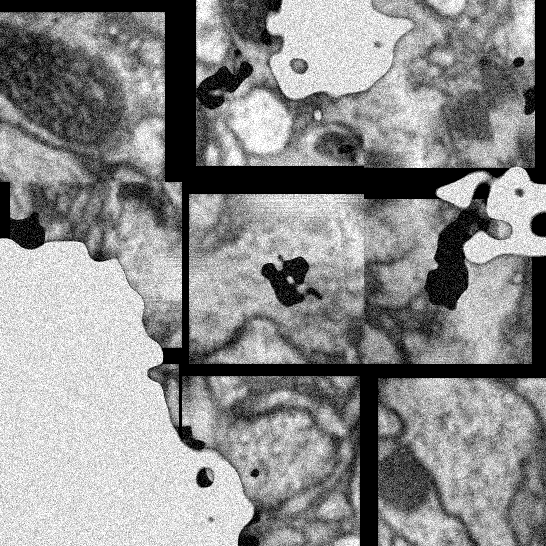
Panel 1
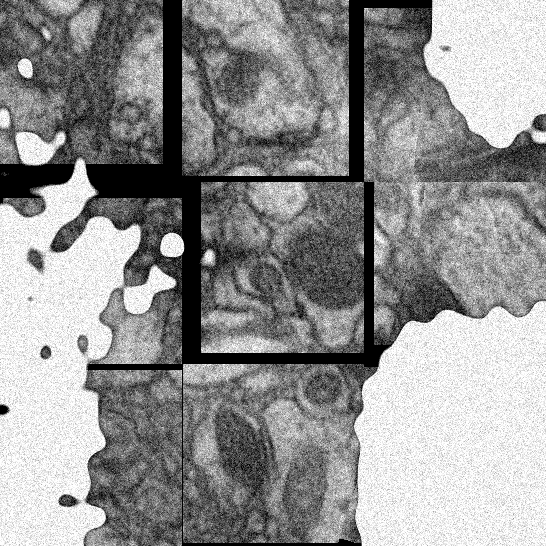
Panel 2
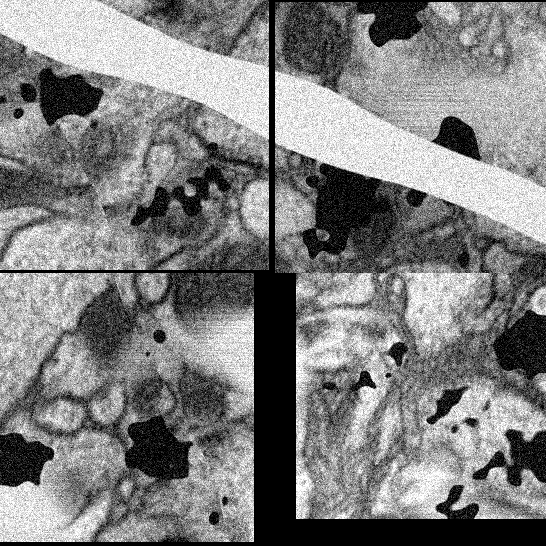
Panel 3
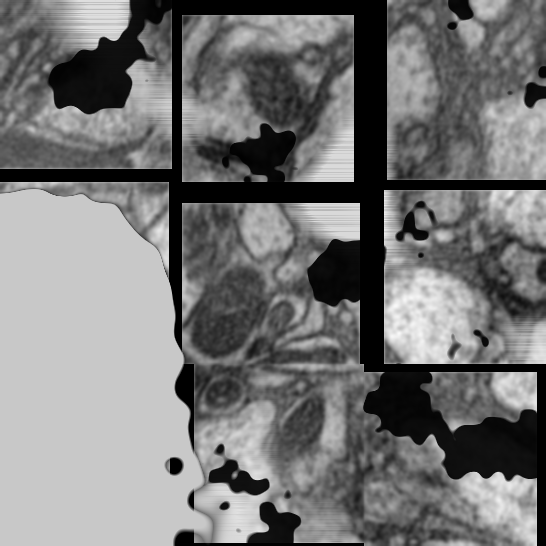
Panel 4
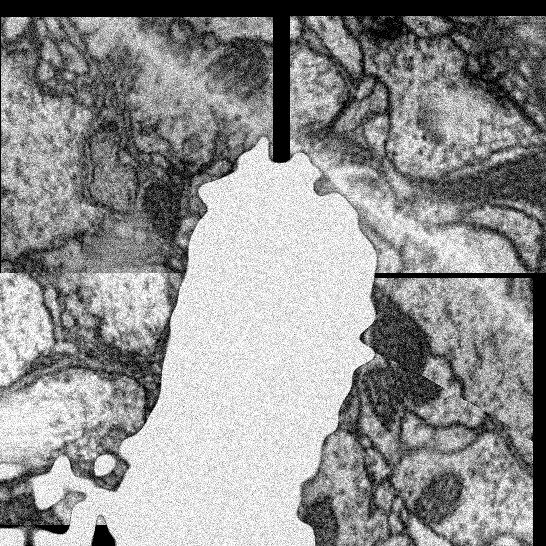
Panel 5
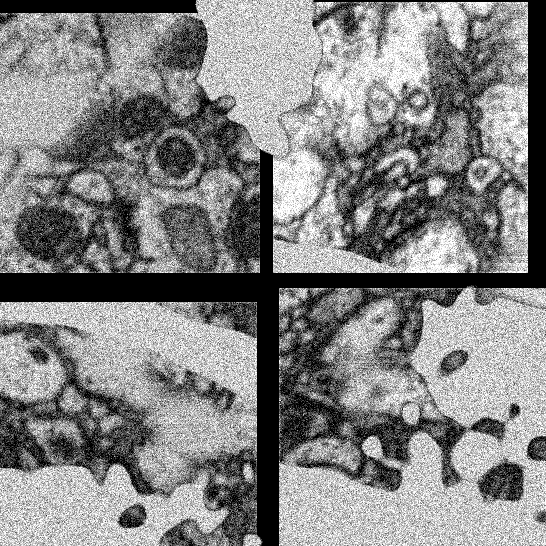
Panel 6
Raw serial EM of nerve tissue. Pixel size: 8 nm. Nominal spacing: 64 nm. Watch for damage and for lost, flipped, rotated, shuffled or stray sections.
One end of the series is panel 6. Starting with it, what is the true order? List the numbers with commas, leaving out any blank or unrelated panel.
6, 2, 4, 5, 3, 1

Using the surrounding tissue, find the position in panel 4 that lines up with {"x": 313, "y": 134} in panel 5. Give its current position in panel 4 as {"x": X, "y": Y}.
{"x": 211, "y": 151}

